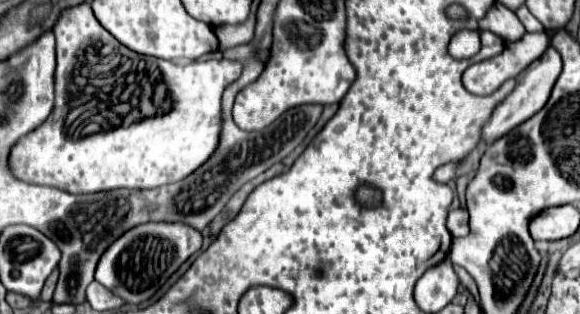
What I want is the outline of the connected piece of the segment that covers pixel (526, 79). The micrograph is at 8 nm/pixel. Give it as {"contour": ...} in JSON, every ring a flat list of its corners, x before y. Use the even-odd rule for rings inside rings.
{"contour":[[549,46,549,48,543,52,541,58,537,58,531,66,527,66,527,68,517,76,517,86,515,86,515,90,509,94,509,98,505,98,505,102,501,102,501,104,495,108,491,120,489,120,489,122,485,124,485,128,483,128,483,136,481,136,481,138,483,138,487,144,491,144,493,140,501,138,501,136,507,134,511,128,519,126,523,120,527,120,527,118,531,118,535,112,539,112,539,110,545,106,545,102,547,102,547,98,549,98,549,94,551,94,551,88,553,88,553,84,555,84,555,80,557,80,559,74,561,74,561,56,559,56,559,52,557,52,553,46]]}

